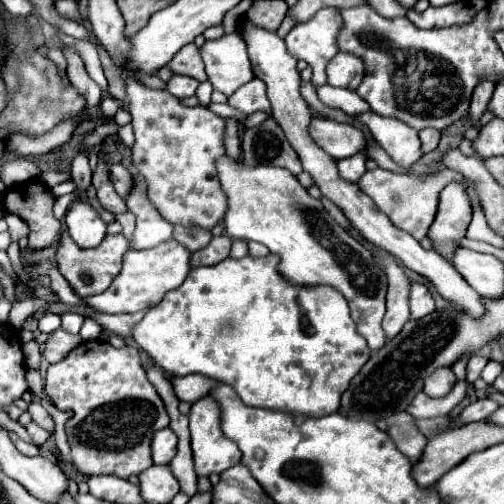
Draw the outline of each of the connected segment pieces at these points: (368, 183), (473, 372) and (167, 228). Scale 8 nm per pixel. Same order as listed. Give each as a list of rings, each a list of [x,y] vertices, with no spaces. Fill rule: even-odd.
[[[375,169],[375,171],[367,171],[357,185],[365,195],[373,199],[375,207],[379,207],[379,211],[383,211],[391,219],[391,223],[395,223],[395,227],[407,231],[417,241],[421,241],[423,237],[427,237],[427,231],[435,219],[439,193],[451,181],[463,183],[463,177],[451,169],[441,169],[431,175],[399,175],[393,171]]]
[[[471,355],[469,357],[469,363],[467,363],[467,381],[469,383],[473,383],[479,375],[481,375],[481,371],[483,371],[483,367],[487,365],[487,357],[485,355]]]
[[[135,175],[135,187],[125,199],[131,213],[137,215],[137,227],[133,233],[131,249],[149,249],[173,237],[173,225],[167,223],[157,207],[147,197],[147,187],[139,175]]]

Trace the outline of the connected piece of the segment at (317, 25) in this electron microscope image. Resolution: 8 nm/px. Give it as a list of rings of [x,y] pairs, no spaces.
[[[325,7],[307,23],[299,23],[285,37],[287,49],[297,59],[303,59],[311,65],[313,77],[311,83],[325,85],[325,67],[339,53],[335,45],[335,37],[343,27],[343,19],[339,19],[339,9]]]

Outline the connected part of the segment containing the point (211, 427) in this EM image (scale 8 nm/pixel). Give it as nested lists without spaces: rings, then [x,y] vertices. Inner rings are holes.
[[[203,397],[191,405],[189,411],[189,429],[191,429],[191,447],[193,447],[193,461],[195,473],[199,477],[209,477],[211,473],[221,473],[241,461],[241,451],[235,441],[227,439],[221,431],[221,413],[219,403],[215,399]]]

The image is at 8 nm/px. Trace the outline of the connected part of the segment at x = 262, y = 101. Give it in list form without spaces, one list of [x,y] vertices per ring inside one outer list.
[[[251,79],[247,85],[239,87],[231,97],[229,97],[229,105],[251,115],[255,111],[269,111],[269,99],[265,93],[265,83],[261,79]]]

